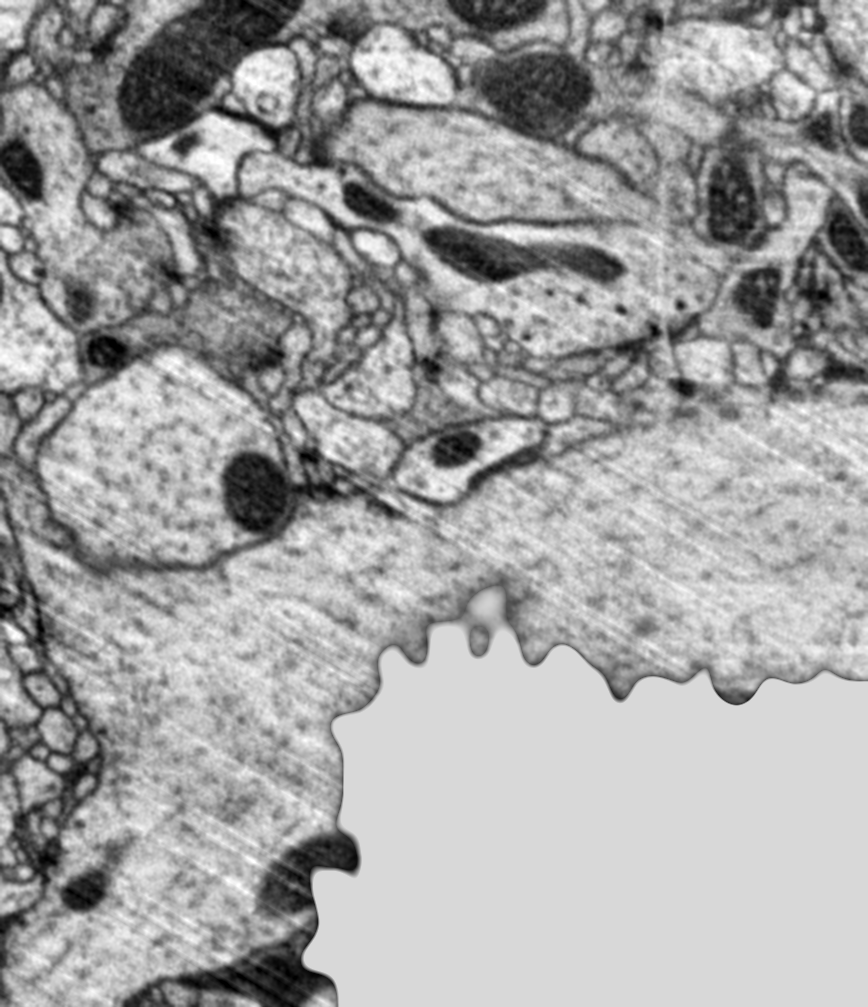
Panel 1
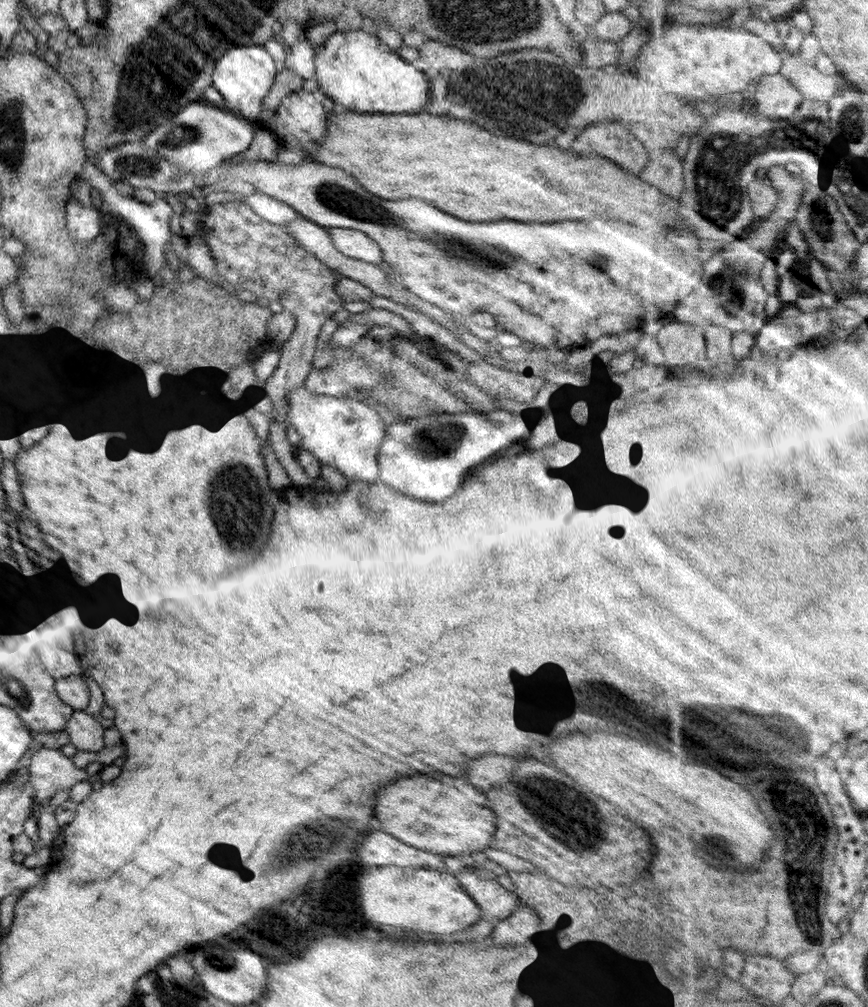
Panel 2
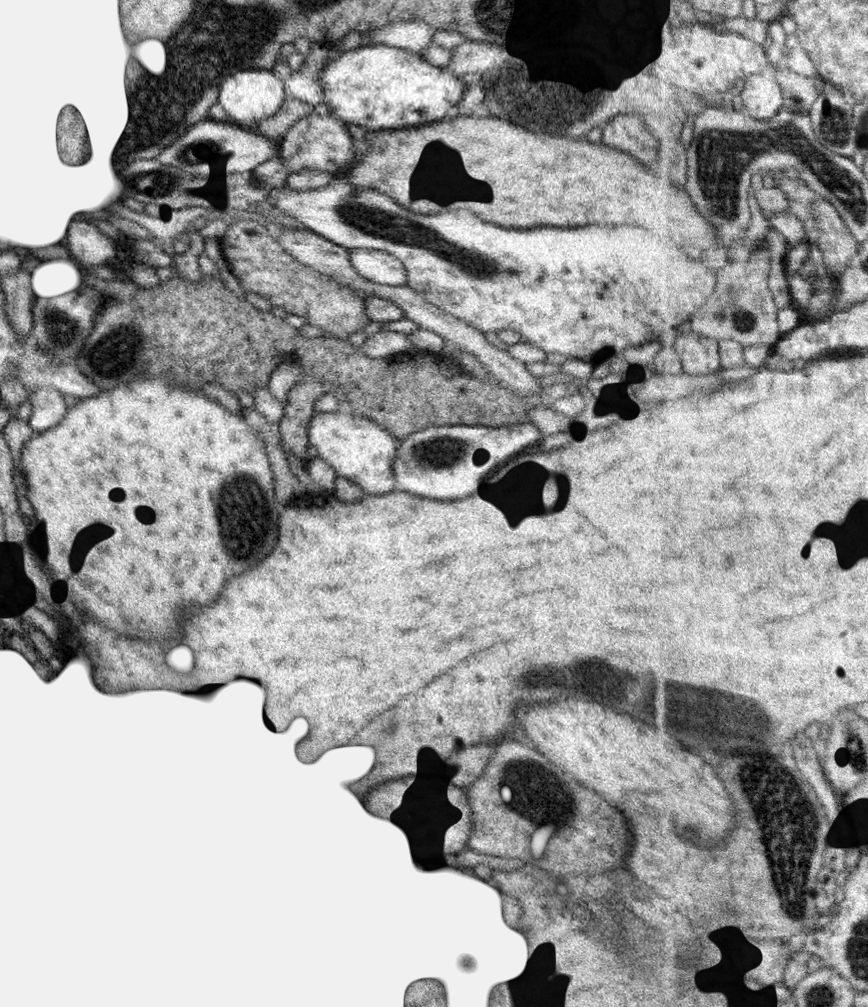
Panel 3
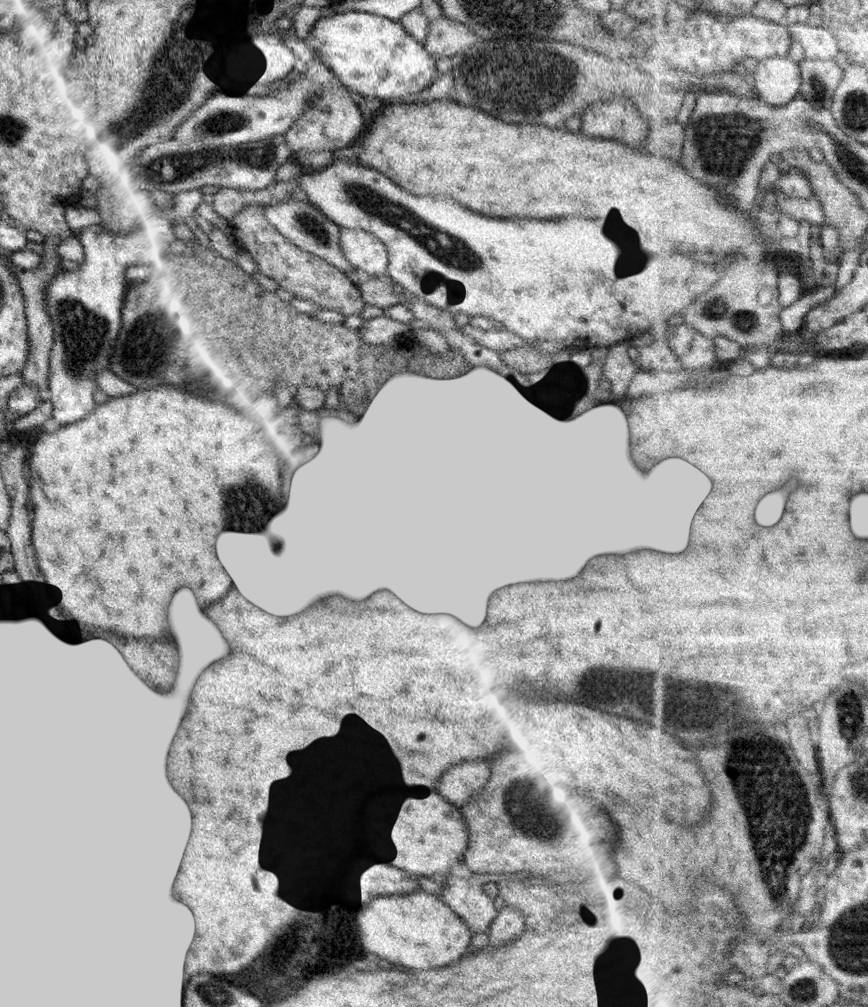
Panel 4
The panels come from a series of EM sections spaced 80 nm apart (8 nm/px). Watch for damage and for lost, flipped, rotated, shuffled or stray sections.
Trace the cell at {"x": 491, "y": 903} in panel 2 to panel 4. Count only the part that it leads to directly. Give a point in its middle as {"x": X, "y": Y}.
{"x": 465, "y": 896}

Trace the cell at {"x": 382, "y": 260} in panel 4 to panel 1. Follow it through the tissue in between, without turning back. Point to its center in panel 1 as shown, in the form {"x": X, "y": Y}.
{"x": 373, "y": 247}

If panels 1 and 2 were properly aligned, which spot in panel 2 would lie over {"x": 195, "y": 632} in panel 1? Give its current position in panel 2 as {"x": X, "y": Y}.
{"x": 211, "y": 640}

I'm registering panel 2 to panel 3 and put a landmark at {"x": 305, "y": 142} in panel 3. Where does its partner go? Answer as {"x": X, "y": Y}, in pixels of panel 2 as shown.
{"x": 291, "y": 119}

